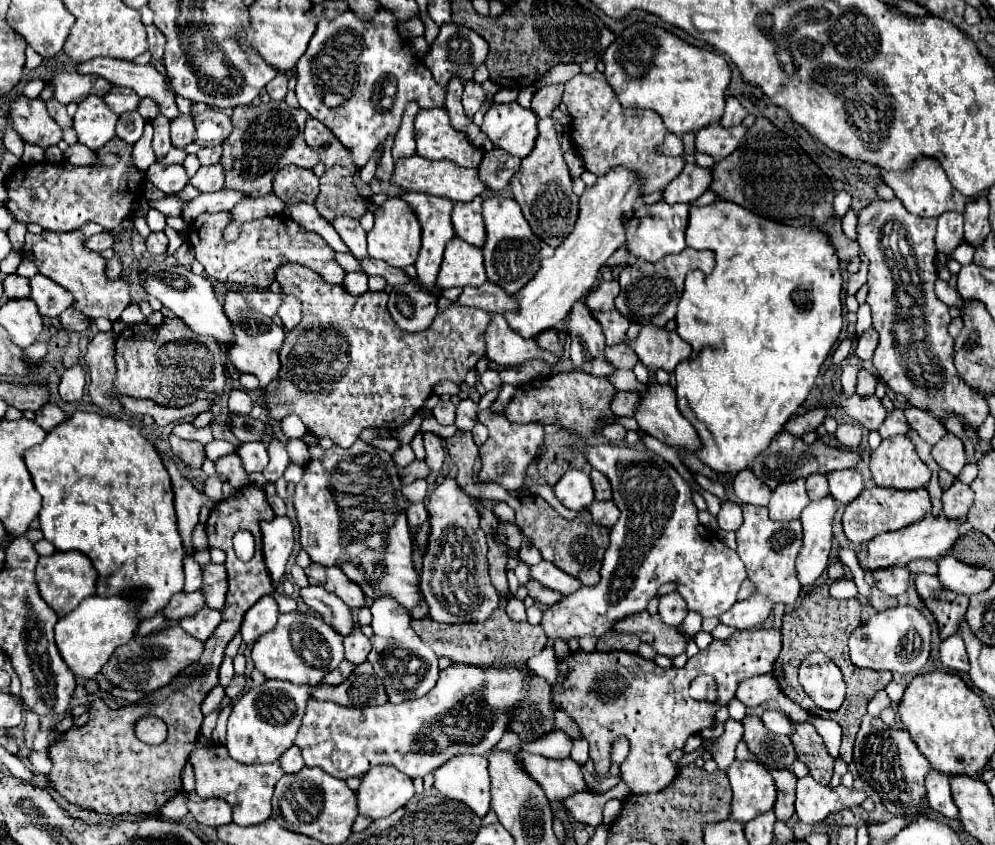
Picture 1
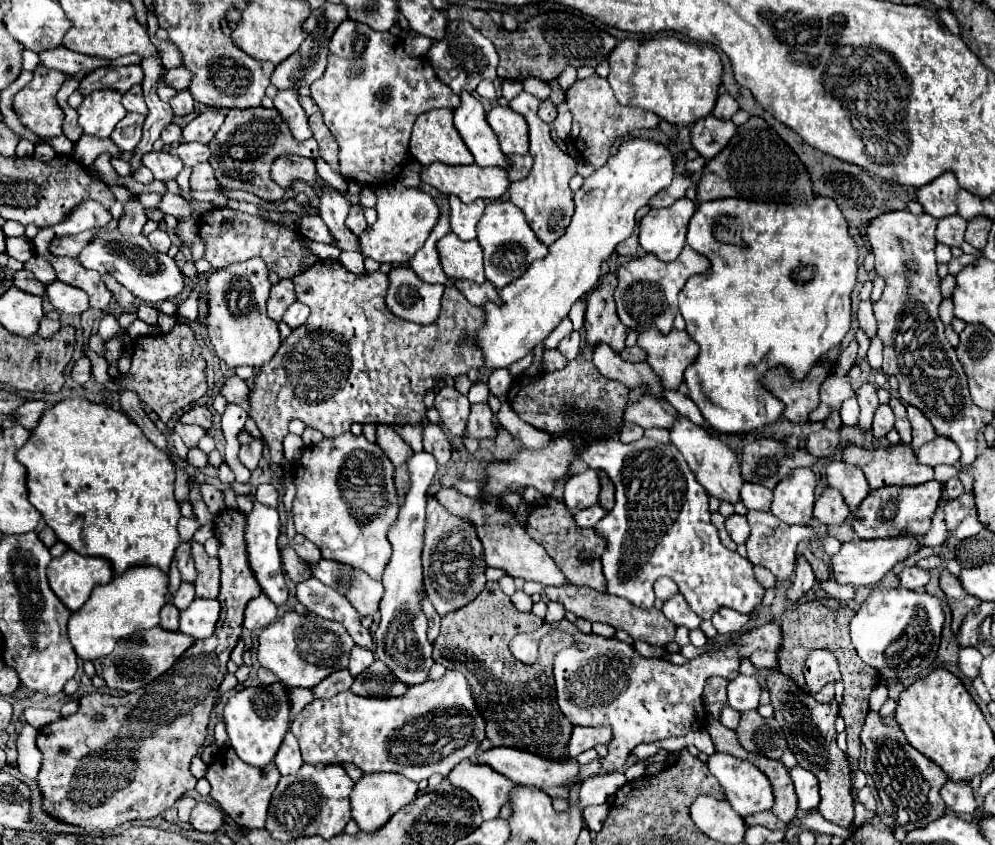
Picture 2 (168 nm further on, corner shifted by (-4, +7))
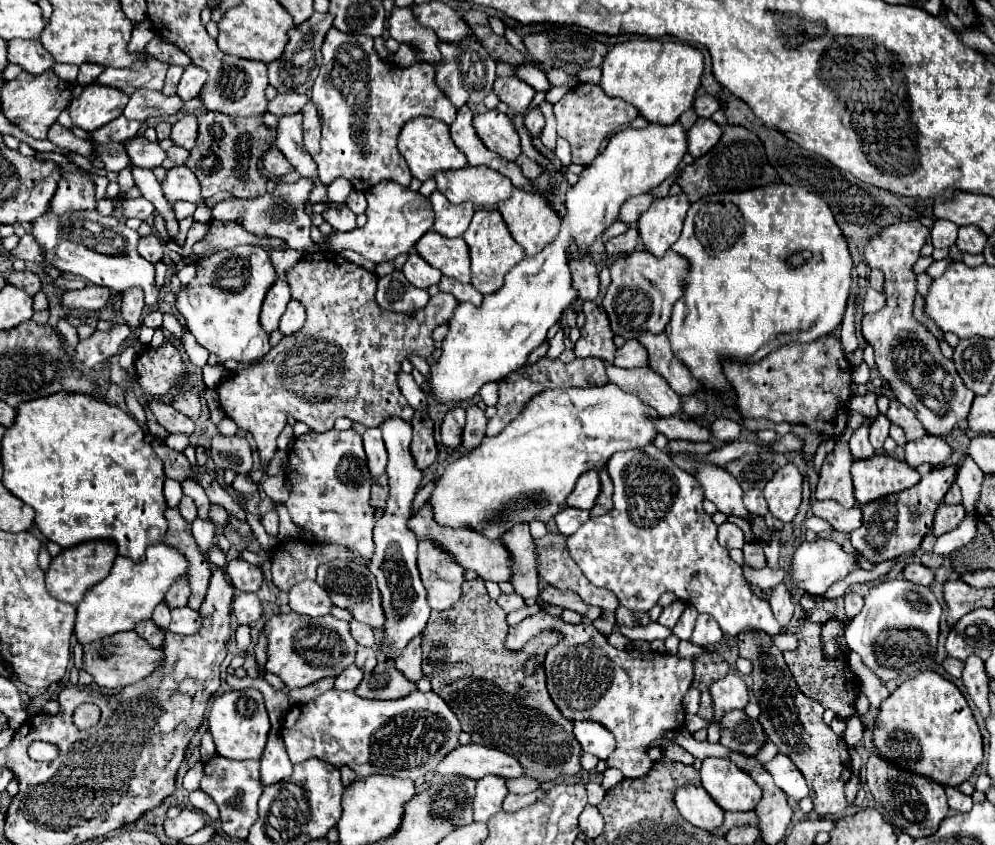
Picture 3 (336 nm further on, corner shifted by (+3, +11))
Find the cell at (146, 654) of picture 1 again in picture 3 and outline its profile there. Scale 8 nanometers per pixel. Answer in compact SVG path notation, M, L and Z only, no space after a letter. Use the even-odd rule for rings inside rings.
M134 630L118 632L110 638L102 638L100 642L84 646L84 670L94 676L94 682L102 688L124 688L138 680L144 680L154 672L156 664L162 660L162 646L154 648L144 638L140 638Z

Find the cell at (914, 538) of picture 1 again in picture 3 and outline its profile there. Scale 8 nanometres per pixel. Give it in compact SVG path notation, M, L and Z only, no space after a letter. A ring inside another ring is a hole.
M832 540L802 542L794 552L790 576L800 590L826 594L834 582L846 578L856 568L856 560L856 552L846 552Z

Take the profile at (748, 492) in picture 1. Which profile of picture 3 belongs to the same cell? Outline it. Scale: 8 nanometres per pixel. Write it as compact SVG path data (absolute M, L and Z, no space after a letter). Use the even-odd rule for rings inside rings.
M752 488L752 490L744 492L744 506L752 514L758 514L758 516L764 516L768 512L768 506L766 506L766 500L762 496L762 490L758 490L758 488Z

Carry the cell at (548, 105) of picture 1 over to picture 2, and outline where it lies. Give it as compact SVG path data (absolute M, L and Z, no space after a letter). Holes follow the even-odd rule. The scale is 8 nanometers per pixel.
M543 100L541 106L539 106L539 118L545 122L545 124L551 124L557 116L557 108L549 102L549 100Z

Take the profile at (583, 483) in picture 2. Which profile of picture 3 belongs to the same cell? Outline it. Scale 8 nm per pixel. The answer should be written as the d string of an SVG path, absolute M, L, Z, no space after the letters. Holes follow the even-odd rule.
M584 472L578 478L578 484L574 486L574 492L566 498L566 504L572 508L584 508L590 510L596 502L596 496L600 492L600 478L596 472Z

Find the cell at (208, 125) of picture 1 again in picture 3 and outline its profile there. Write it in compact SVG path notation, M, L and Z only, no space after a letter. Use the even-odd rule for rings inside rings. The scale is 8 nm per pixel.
M186 114L182 116L174 126L172 126L172 134L170 138L174 140L176 146L182 148L192 148L198 136L198 116L196 114Z

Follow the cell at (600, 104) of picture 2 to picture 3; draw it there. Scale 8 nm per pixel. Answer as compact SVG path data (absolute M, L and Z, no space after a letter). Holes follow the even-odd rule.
M580 82L574 90L564 94L562 100L554 104L554 114L558 122L558 136L570 142L572 162L588 166L598 156L602 142L614 132L630 126L630 122L638 116L638 110L628 102L606 96L598 84Z

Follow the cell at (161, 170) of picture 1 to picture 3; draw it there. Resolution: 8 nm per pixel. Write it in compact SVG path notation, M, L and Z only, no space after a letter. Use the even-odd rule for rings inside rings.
M130 138L130 142L126 144L126 152L132 164L138 168L154 170L156 166L162 166L162 162L166 160L166 152L160 148L160 144L152 144L146 138Z

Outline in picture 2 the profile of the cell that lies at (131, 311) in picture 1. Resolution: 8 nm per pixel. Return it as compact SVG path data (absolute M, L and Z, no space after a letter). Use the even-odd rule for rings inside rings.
M141 304L139 310L137 310L137 318L147 322L149 326L155 326L157 324L157 316L159 316L159 310L151 304Z

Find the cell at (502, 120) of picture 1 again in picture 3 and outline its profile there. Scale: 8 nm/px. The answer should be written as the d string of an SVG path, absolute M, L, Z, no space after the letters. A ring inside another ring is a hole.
M486 110L474 118L474 128L482 142L506 160L516 160L520 156L520 138L512 120L498 112Z

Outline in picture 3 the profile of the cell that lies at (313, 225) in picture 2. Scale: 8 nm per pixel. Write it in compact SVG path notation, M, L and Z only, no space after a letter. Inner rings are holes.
M380 182L374 188L366 190L368 222L362 228L354 228L352 232L332 232L324 236L328 250L354 250L372 262L392 262L398 254L406 254L414 248L414 244L432 228L434 212L430 208L430 200L420 192L412 192L410 188L396 182Z

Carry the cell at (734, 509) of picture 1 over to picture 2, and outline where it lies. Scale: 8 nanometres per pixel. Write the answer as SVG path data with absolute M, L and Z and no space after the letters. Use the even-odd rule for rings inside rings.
M733 514L731 518L727 518L727 524L725 524L729 536L733 538L735 544L745 544L747 538L749 538L749 524L745 520L745 516L739 516L739 514Z

